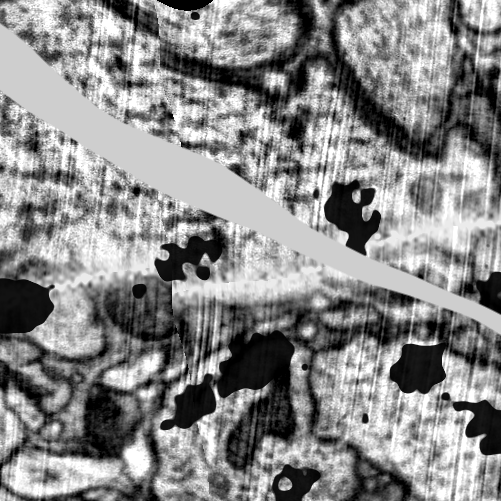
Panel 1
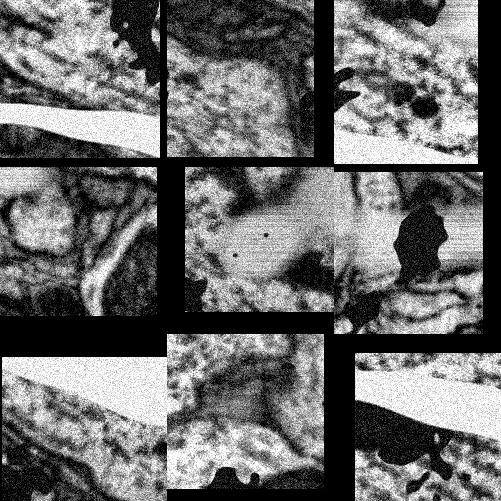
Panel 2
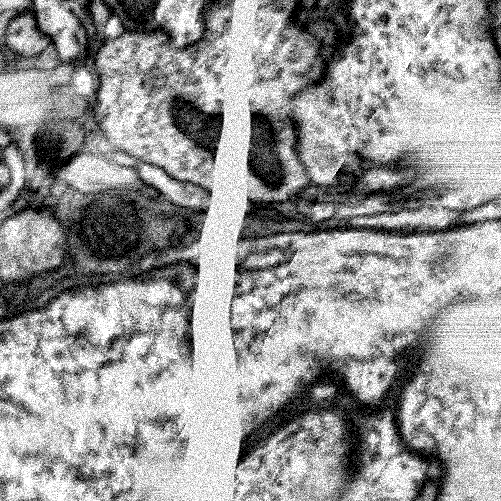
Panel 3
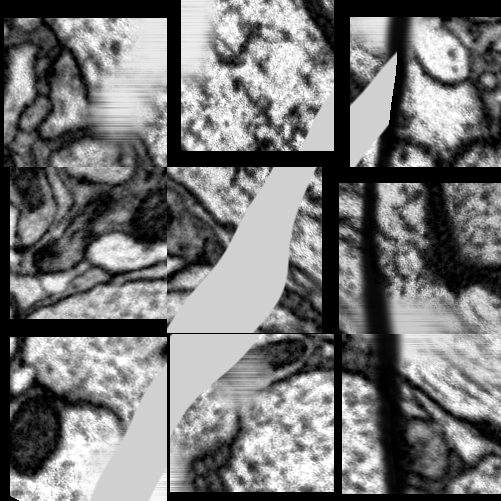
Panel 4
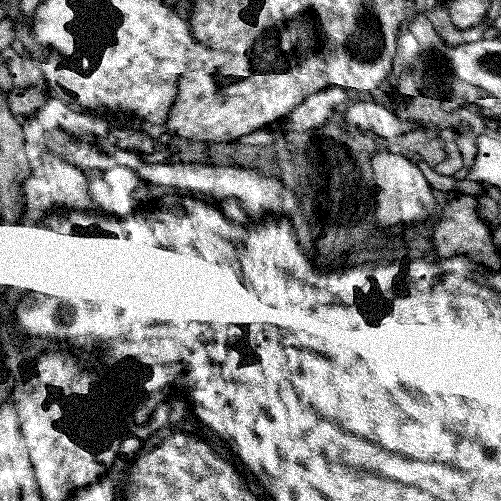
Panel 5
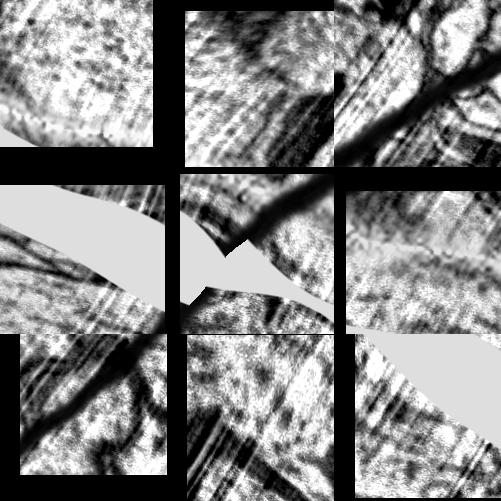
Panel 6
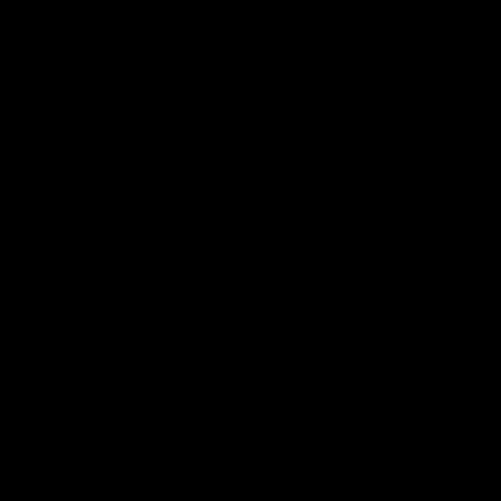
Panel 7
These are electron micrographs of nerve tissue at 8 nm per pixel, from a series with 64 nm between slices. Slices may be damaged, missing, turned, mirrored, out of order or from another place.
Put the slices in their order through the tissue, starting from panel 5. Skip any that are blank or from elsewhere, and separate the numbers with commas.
5, 1, 3, 6, 4, 2

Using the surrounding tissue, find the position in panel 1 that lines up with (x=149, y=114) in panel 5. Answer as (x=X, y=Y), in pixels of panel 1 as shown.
(x=335, y=356)

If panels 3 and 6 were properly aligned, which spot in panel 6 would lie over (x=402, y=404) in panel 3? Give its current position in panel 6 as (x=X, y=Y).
(x=135, y=389)

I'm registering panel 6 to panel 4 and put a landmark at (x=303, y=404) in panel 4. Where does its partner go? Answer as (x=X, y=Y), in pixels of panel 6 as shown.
(x=220, y=117)

